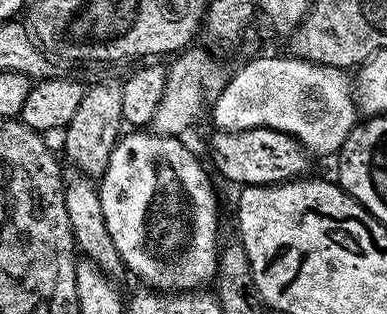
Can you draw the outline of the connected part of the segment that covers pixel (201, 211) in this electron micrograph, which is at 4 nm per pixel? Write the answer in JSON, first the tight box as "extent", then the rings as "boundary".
{"extent":[99,133,220,293],"boundary":[[[126,133],[119,139],[112,149],[112,157],[108,161],[108,169],[100,177],[99,193],[100,205],[103,206],[104,221],[107,223],[108,233],[111,234],[112,244],[116,245],[125,270],[139,279],[139,284],[159,293],[194,293],[199,289],[215,282],[218,273],[218,253],[220,238],[218,239],[218,199],[210,188],[210,179],[206,176],[198,159],[182,144],[183,140],[169,135],[155,135],[153,133]]]}

